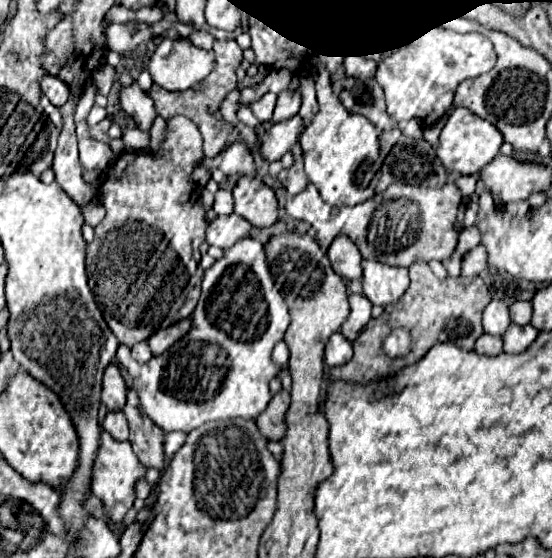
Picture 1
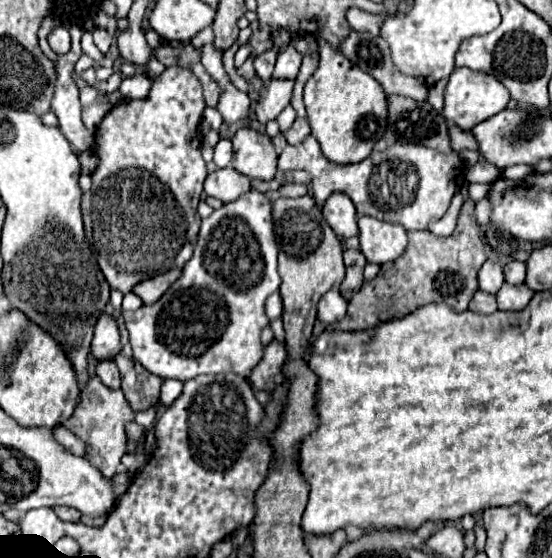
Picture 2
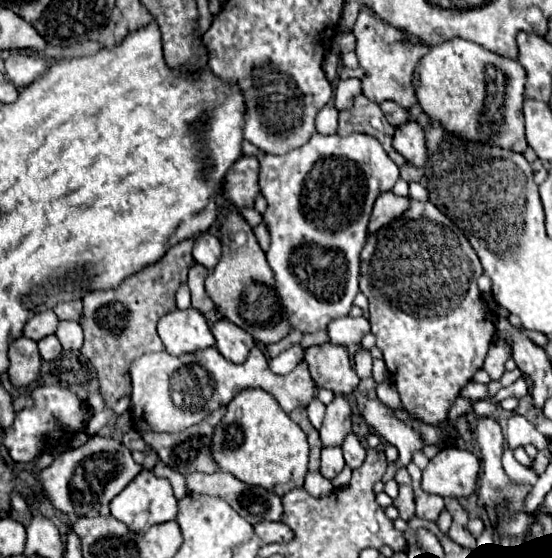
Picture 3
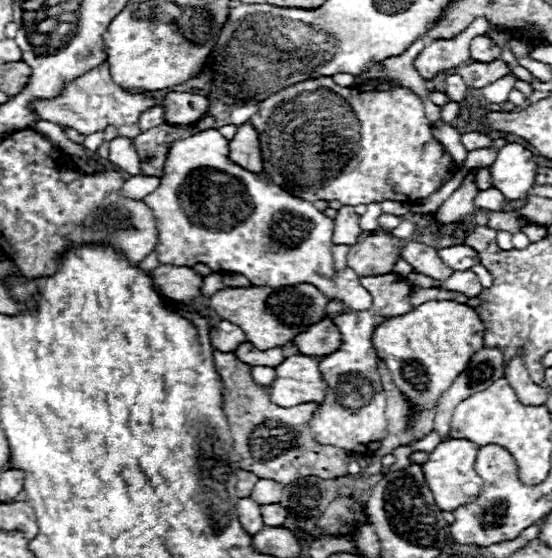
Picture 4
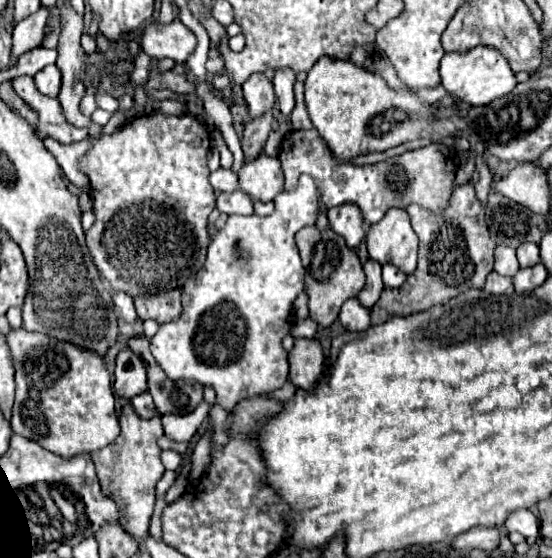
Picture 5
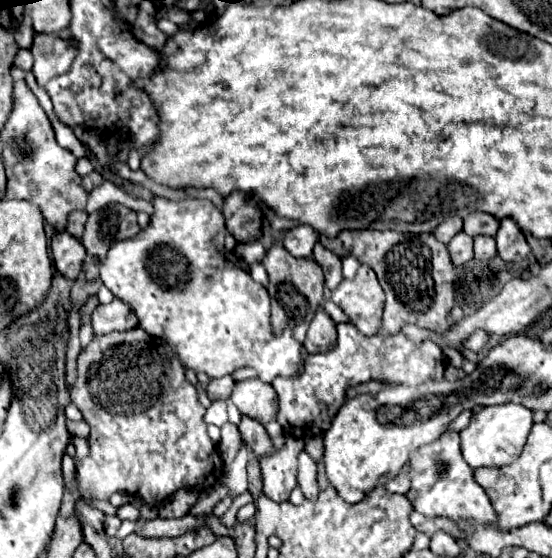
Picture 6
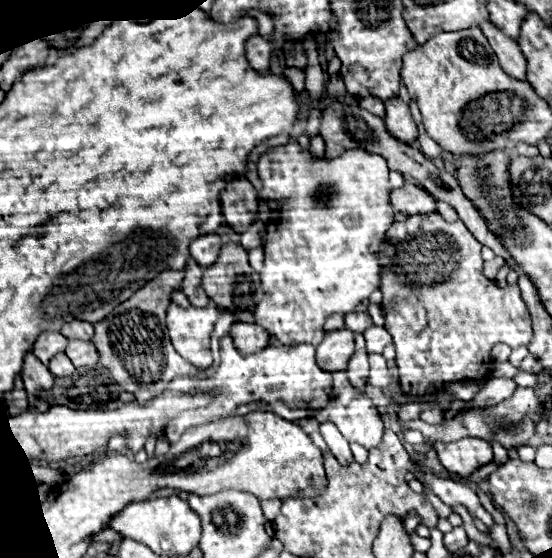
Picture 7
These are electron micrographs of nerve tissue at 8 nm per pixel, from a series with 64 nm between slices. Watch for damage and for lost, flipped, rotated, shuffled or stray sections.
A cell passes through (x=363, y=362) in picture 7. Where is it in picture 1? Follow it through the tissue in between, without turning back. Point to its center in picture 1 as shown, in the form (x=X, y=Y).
(x=282, y=136)

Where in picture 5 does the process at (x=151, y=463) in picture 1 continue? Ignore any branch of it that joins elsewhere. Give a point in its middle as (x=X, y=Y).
(x=171, y=398)

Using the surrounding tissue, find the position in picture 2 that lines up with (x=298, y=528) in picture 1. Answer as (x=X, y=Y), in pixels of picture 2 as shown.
(x=289, y=482)

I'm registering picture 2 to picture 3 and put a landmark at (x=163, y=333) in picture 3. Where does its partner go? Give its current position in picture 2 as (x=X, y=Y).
(x=400, y=247)

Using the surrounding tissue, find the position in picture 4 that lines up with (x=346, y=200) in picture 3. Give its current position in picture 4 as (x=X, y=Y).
(x=222, y=189)

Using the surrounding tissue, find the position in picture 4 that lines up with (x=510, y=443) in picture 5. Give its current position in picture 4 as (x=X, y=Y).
(x=86, y=481)

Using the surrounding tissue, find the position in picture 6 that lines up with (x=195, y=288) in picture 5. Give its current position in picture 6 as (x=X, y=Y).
(x=159, y=318)

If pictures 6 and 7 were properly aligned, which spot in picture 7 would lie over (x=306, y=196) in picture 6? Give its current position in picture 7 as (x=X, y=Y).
(x=173, y=219)

